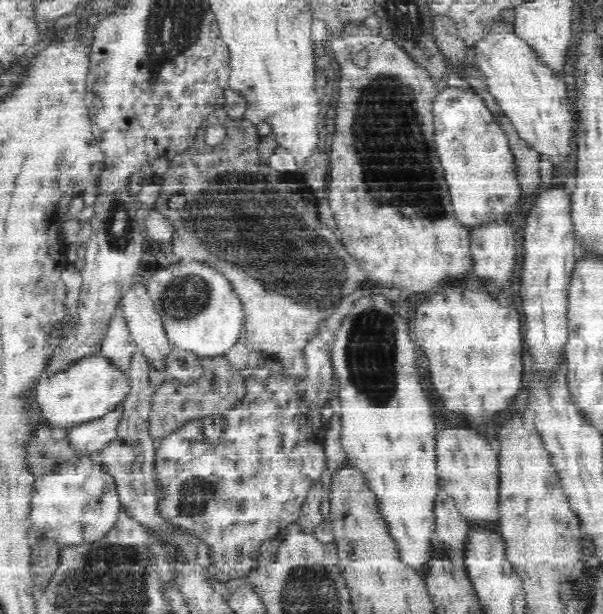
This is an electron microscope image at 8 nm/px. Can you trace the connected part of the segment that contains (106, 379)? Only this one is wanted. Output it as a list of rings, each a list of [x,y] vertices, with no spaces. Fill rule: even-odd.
[[[98,353],[82,358],[62,373],[44,376],[36,388],[36,405],[39,405],[51,425],[69,429],[116,409],[126,400],[131,389],[129,370],[118,367],[105,355]]]

